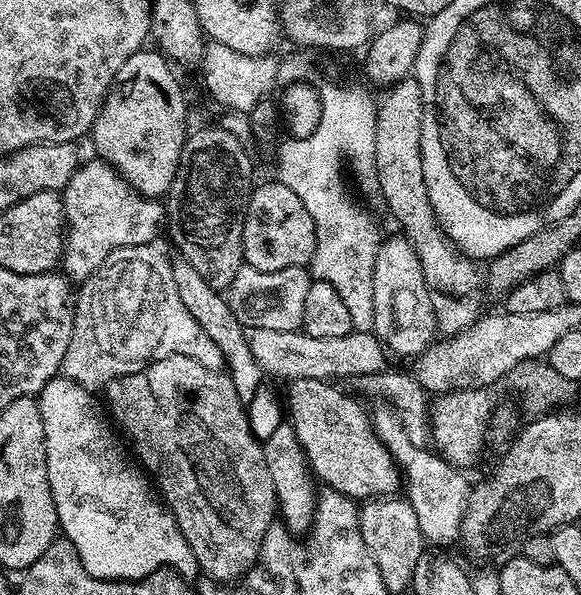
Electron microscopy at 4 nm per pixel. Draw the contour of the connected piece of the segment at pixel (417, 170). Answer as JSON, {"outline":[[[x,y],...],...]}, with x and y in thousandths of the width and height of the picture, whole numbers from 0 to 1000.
{"outline":[[[714,128],[694,131],[659,153],[661,166],[652,166],[647,182],[647,220],[644,222],[644,262],[647,264],[647,311],[652,331],[661,331],[668,353],[695,378],[694,395],[707,407],[726,450],[726,464],[733,471],[733,484],[740,497],[744,523],[750,533],[756,560],[764,565],[793,561],[830,533],[833,514],[835,462],[830,447],[818,434],[793,427],[769,393],[764,382],[750,370],[750,358],[740,343],[740,329],[733,323],[733,296],[726,296],[726,148]]]}

